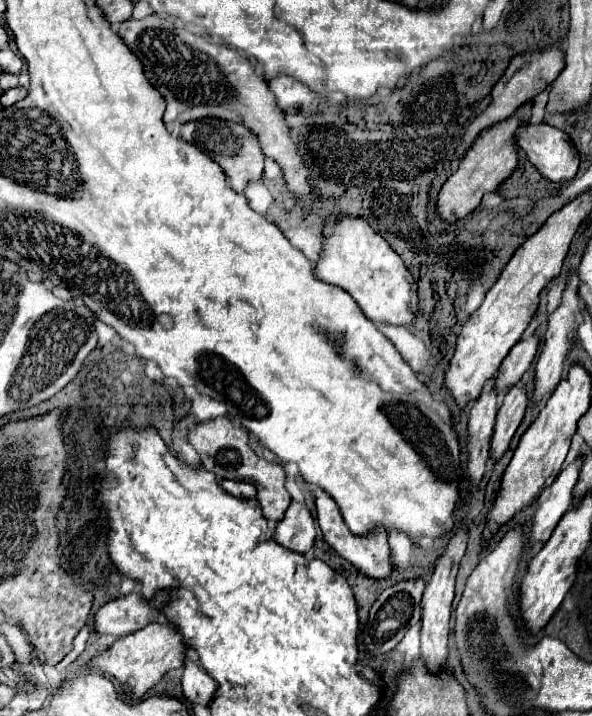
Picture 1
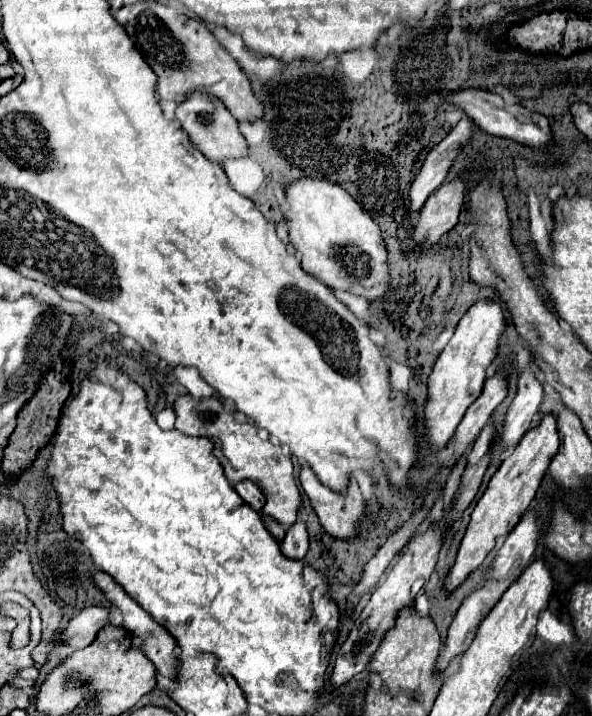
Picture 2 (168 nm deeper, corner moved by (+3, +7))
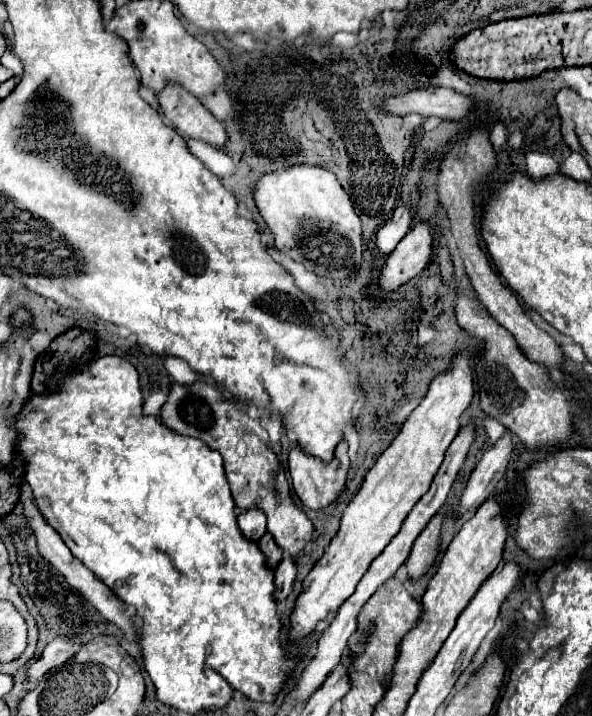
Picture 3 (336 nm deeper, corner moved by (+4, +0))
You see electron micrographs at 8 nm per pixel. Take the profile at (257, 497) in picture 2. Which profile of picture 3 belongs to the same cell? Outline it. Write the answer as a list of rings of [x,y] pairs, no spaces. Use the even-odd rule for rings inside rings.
[[[259,508],[241,510],[237,516],[237,522],[241,532],[251,540],[259,540],[265,534],[265,514]]]

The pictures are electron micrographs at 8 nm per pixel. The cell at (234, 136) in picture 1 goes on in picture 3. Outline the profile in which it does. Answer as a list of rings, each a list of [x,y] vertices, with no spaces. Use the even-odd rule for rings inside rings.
[[[169,84],[159,94],[161,112],[185,140],[199,140],[215,148],[225,148],[225,126],[203,106],[203,102],[177,84]]]

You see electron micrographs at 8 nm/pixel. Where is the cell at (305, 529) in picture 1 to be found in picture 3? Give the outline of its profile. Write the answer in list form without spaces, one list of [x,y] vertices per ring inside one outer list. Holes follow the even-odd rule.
[[[291,556],[283,558],[281,564],[275,568],[275,584],[277,584],[275,598],[277,600],[287,598],[287,594],[291,592],[295,576],[297,576],[297,562],[295,562],[295,558],[291,558]]]

